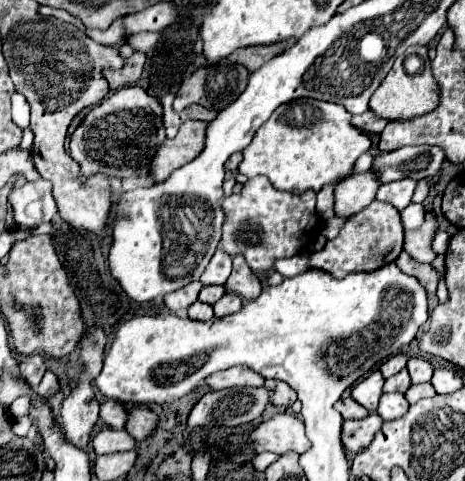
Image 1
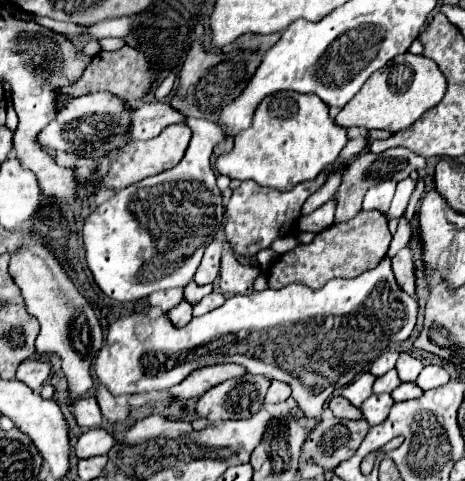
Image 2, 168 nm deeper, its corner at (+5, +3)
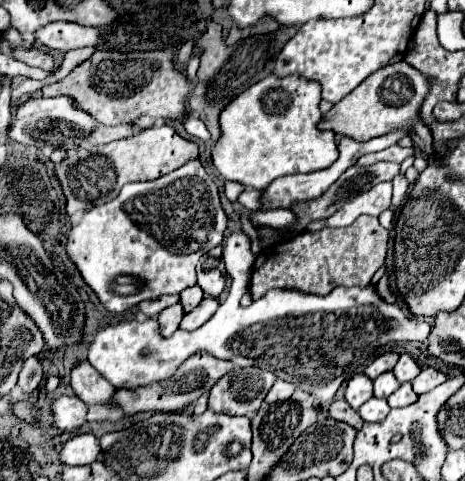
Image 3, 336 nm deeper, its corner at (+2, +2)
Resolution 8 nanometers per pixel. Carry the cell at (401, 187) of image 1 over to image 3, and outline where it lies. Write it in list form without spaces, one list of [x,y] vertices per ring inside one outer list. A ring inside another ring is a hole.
[[[379,183],[373,189],[369,189],[367,193],[361,193],[359,197],[355,197],[353,201],[343,205],[343,209],[339,209],[339,213],[331,215],[327,219],[311,221],[305,227],[305,231],[319,231],[323,227],[347,227],[363,213],[379,217],[389,207],[391,207],[391,183]]]

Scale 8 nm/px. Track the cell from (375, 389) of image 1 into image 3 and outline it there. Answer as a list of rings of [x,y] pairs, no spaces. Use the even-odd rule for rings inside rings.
[[[357,373],[355,377],[349,379],[345,399],[353,409],[359,409],[371,397],[373,397],[373,381],[365,373]]]

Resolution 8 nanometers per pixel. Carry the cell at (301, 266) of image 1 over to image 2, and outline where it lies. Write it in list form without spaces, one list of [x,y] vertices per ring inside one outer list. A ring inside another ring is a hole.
[[[264,248],[264,250],[260,250],[260,252],[256,254],[256,260],[258,260],[260,268],[266,272],[266,270],[268,270],[268,266],[272,264],[272,260],[274,260],[276,256],[278,256],[278,254],[276,254],[274,250],[270,250],[270,248]]]

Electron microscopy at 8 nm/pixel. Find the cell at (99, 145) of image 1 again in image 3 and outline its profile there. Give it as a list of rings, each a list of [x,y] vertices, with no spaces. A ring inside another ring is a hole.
[[[55,97],[55,99],[29,99],[27,103],[21,103],[17,113],[13,115],[13,123],[9,129],[9,137],[23,145],[35,145],[39,149],[43,147],[65,147],[69,143],[69,149],[77,149],[79,141],[89,135],[97,127],[97,121],[83,109],[77,109],[75,101],[71,97]]]

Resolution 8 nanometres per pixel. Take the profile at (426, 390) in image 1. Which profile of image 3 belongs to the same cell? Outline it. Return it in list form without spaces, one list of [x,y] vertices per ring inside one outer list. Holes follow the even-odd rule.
[[[403,383],[403,385],[399,387],[399,391],[395,391],[387,401],[389,401],[391,407],[407,407],[407,405],[415,403],[417,397],[419,397],[419,395],[413,393],[411,383]]]

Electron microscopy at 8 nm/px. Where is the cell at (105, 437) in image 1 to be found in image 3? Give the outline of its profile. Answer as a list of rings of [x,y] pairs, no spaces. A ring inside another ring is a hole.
[[[91,433],[69,439],[61,449],[61,461],[65,465],[91,465],[101,453],[99,439]]]

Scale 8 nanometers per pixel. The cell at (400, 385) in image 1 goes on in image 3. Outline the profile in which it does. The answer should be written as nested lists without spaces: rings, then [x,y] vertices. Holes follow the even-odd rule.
[[[387,371],[387,373],[383,373],[383,375],[379,375],[375,381],[375,397],[389,397],[393,391],[397,391],[399,389],[399,381],[397,381],[397,377],[395,377],[395,373],[393,371]]]

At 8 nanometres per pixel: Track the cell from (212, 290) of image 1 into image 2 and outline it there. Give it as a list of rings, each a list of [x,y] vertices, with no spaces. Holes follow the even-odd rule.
[[[190,282],[186,288],[184,288],[184,298],[194,306],[194,304],[198,304],[206,294],[210,294],[212,292],[212,284],[208,284],[208,286],[198,286],[196,282]]]

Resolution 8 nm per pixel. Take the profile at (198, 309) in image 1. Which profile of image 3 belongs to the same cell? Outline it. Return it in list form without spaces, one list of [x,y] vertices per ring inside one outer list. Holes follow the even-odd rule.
[[[181,303],[171,305],[171,307],[167,307],[159,313],[159,325],[161,325],[163,337],[171,337],[179,329],[179,323],[181,323],[183,315],[185,315],[185,311],[183,311]]]

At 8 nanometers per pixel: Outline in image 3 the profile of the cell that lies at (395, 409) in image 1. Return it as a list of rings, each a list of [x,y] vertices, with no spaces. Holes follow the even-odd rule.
[[[371,397],[367,403],[361,405],[359,415],[363,417],[363,421],[371,421],[371,423],[379,423],[389,415],[391,407],[387,403],[387,399],[379,399],[379,397]]]

